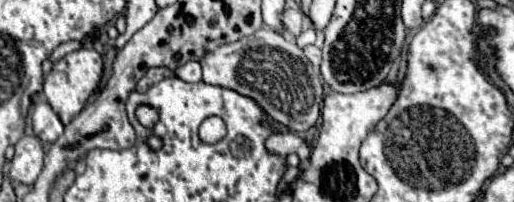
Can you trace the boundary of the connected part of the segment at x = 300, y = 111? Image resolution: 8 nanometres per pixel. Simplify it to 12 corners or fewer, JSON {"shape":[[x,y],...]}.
{"shape":[[262,27],[200,59],[202,79],[252,97],[304,133],[324,81]]}

